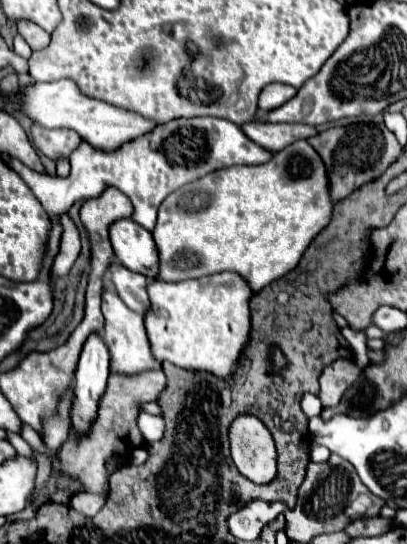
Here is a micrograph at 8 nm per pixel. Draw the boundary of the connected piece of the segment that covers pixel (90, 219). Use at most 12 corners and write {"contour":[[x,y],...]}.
{"contour":[[107,187],[85,199],[81,223],[93,259],[103,273],[113,261],[109,225],[131,217],[133,207],[119,189]]}

